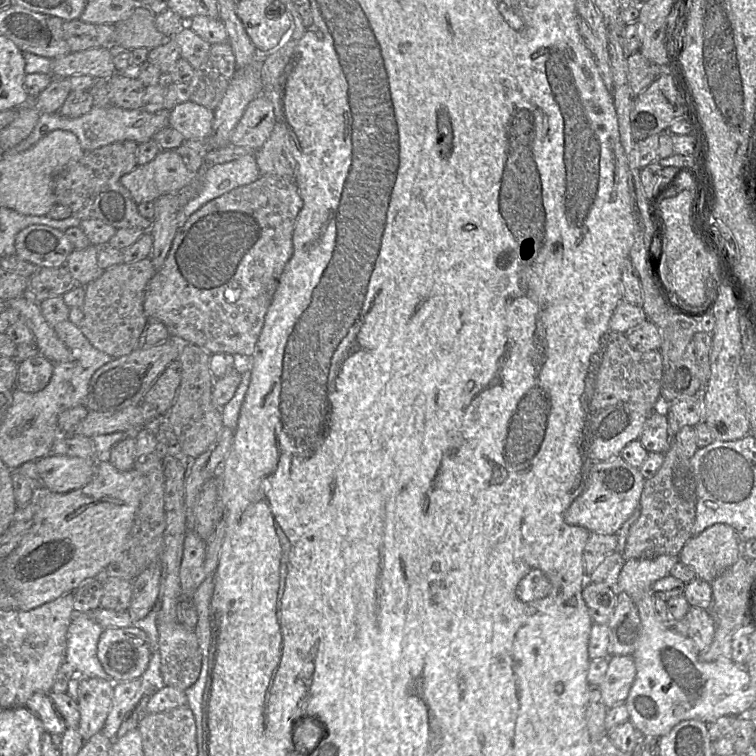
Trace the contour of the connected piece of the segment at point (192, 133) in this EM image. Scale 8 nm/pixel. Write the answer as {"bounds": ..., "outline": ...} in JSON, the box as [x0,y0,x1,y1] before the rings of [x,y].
{"bounds":[169,101,214,141],"outline":[[[191,101],[179,104],[169,111],[169,126],[178,131],[186,141],[207,140],[213,132],[213,119],[214,111]]]}

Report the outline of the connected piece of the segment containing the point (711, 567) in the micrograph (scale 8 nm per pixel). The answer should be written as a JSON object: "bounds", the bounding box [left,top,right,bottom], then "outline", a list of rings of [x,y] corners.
{"bounds":[678,523,739,583],"outline":[[[717,523],[691,537],[678,554],[678,558],[680,562],[694,570],[697,578],[711,583],[739,559],[739,539],[732,527]]]}

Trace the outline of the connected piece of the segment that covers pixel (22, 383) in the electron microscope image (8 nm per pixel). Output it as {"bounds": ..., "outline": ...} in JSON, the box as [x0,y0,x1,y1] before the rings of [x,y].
{"bounds":[15,354,54,393],"outline":[[[42,354],[25,359],[18,364],[15,388],[34,393],[42,390],[50,381],[54,363]]]}

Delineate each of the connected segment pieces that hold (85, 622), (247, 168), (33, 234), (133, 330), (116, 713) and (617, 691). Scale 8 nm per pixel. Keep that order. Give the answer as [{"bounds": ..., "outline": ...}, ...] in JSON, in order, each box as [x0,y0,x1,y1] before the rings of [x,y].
[{"bounds":[65,613,112,681],"outline":[[[90,613],[73,614],[67,632],[65,662],[75,669],[78,677],[112,681],[97,656],[98,641],[104,630]]]},{"bounds":[184,151,260,217],"outline":[[[256,151],[252,152],[226,163],[207,165],[201,189],[184,207],[184,217],[190,217],[203,205],[229,191],[256,181],[260,177],[260,170]]]},{"bounds":[15,225,74,268],"outline":[[[32,225],[16,235],[15,249],[20,259],[38,267],[59,268],[65,265],[74,247],[65,232]]]},{"bounds":[79,257,156,358],"outline":[[[147,257],[107,268],[98,279],[84,286],[83,319],[79,329],[95,348],[113,358],[128,355],[138,348],[140,335],[149,320],[143,308],[145,292],[156,272]]]},{"bounds":[101,680,141,738],"outline":[[[140,680],[114,682],[112,707],[101,730],[106,737],[117,738],[120,726],[129,718],[141,696]]]},{"bounds":[599,655,636,709],"outline":[[[632,655],[609,657],[608,669],[599,684],[601,700],[609,709],[624,703],[636,676]]]}]

